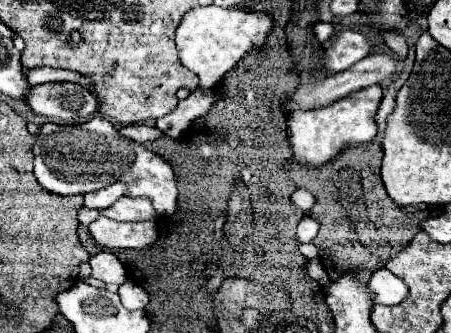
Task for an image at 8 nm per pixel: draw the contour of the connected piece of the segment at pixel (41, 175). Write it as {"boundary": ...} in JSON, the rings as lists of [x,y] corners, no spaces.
{"boundary":[[[95,116],[83,124],[59,126],[53,122],[43,124],[33,146],[35,154],[35,178],[37,182],[55,194],[87,194],[105,188],[113,182],[131,184],[131,196],[151,198],[155,210],[165,216],[177,208],[177,180],[173,166],[159,154],[147,150],[119,134],[119,130],[103,116]]]}

